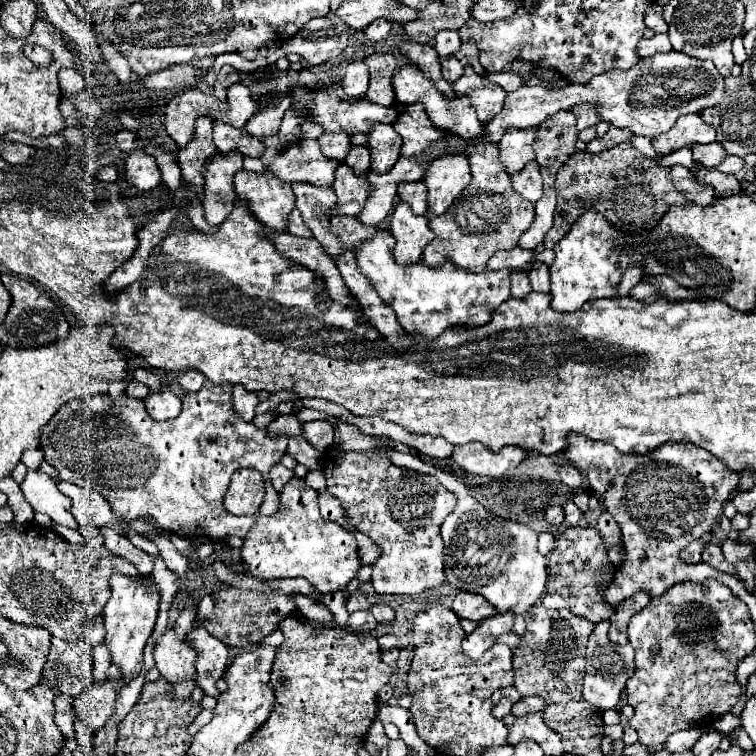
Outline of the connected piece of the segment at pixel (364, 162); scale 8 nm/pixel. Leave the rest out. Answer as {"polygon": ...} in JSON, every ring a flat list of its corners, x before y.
{"polygon":[[352,146,348,156,346,156,346,164,356,170,356,174,364,176,370,170,370,152,366,146]]}

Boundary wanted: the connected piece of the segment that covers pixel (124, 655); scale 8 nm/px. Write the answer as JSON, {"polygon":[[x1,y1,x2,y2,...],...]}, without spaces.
{"polygon":[[114,574,110,578,110,588,112,588,112,596,102,610,102,618,104,618,104,626,106,626,104,644,110,650,112,662,122,672,122,680,130,682,142,670,142,654,144,654,144,646,156,624,160,594,148,592,148,588,140,580,120,576,120,574]]}

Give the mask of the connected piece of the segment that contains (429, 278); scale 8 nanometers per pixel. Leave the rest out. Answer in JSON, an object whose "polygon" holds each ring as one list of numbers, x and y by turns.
{"polygon":[[378,230,378,236,364,242,362,246,358,246,358,250,356,250,358,268,372,282,372,286,376,288,380,298,396,312,402,328,408,334,420,334,424,338,424,342,434,342,446,328,484,326,486,322,490,322,494,310,510,298,510,274,516,272,512,268,504,268,504,270,496,270,496,272,484,270,480,274,472,274,468,270,458,270,458,266,452,266,452,264,444,264,444,266,436,266,436,268,432,268,432,266,400,266,394,262,392,250,394,250,394,236,388,230]]}

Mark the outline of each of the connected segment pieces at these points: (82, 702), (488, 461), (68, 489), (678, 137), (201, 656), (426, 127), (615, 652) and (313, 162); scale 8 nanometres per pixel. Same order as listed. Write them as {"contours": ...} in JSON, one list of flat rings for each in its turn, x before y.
{"contours":[[[106,680,102,686,96,684,90,690,86,690,84,694,80,694,74,700,74,714,76,718,94,734,98,732,104,722,112,716,114,710,114,702,116,702,116,694,114,694,114,682]],[[478,442,456,446,452,460,470,474,500,478,504,472,516,468,530,452,520,450,520,446,504,446,500,452,490,452]],[[58,482,58,490,62,490,62,494,72,500,72,516,78,522,78,532,86,541,96,537,102,526,112,522,124,522,122,518,112,514,108,500,98,492,84,490,70,482]],[[686,114,678,118,672,130,652,138,652,146,660,152,668,152,688,146,690,142,708,144,714,140,716,140,716,130,710,124,706,124,698,114]],[[196,626,188,636,186,642,196,652,196,664,198,664,198,678,196,682,207,695,216,698,216,680,224,676,228,666,228,646,208,634,204,628]],[[420,104,404,106,394,128,404,140,402,156,406,156,406,158,426,152,430,144,440,142,446,136,444,130,432,126,432,122,424,114,424,106,420,106]],[[598,622,586,648,586,676,584,676,584,700,598,706,600,710,616,708,620,702,620,694,626,688,626,680,632,678,634,666,634,650,630,644,620,646,608,640,610,622]],[[300,140,284,148,270,164,270,170,288,184,306,182,328,188,334,182,336,166,336,160,330,160,322,154,318,140]]]}

